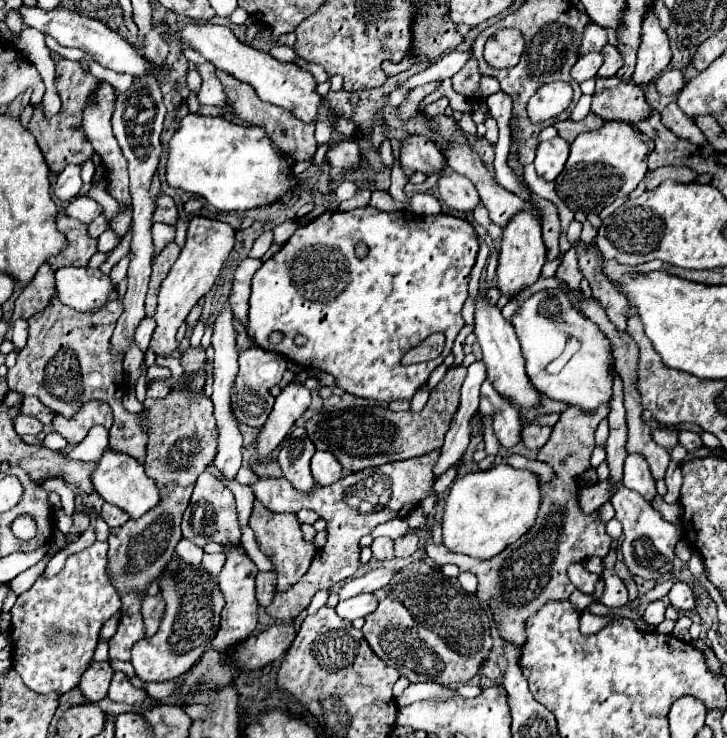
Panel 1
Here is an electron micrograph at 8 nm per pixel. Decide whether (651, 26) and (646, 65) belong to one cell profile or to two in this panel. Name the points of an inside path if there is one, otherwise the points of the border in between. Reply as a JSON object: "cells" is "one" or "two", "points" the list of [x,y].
{"cells":"one","points":[[652,46]]}

